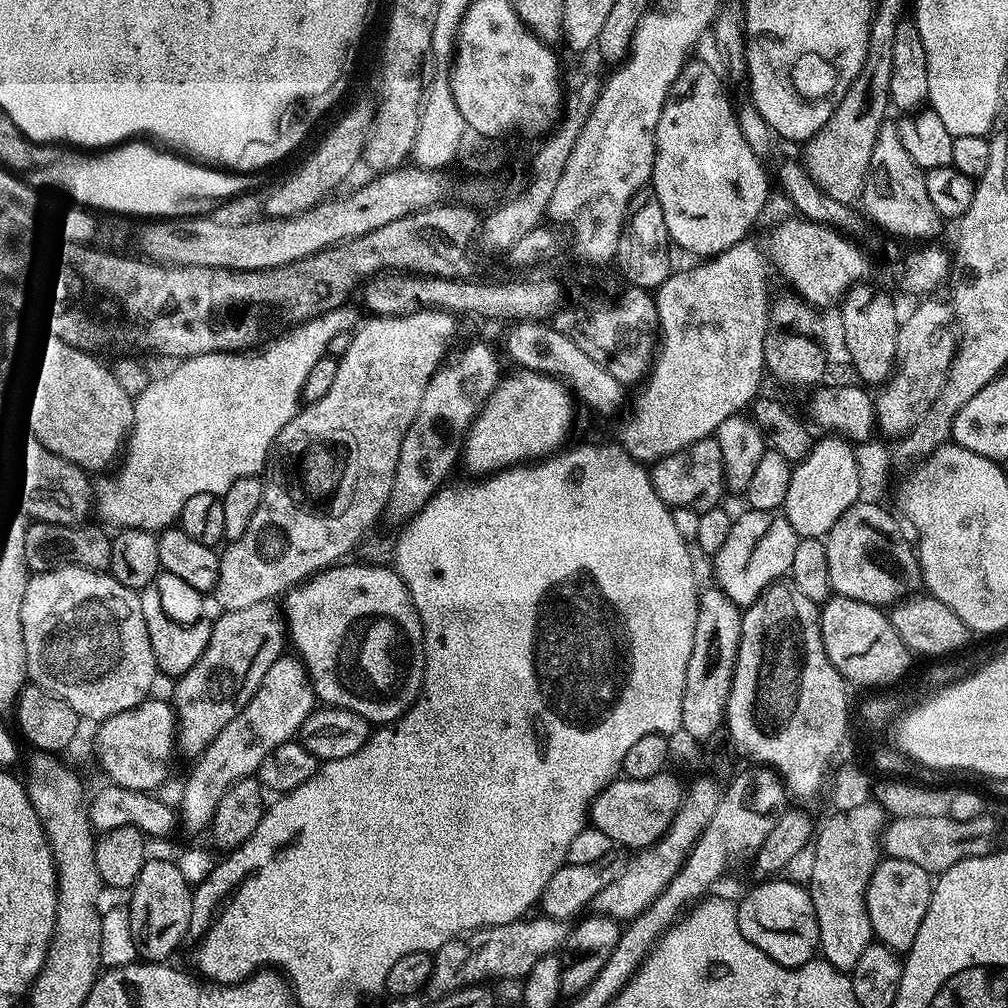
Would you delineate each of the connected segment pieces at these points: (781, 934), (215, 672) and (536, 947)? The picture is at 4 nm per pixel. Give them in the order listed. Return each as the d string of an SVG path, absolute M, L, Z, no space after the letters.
M768 878L757 888L752 888L744 896L744 901L736 904L736 917L738 918L738 930L742 930L742 938L746 938L746 942L750 942L754 946L758 946L758 950L762 950L762 954L766 954L774 962L781 964L783 968L801 968L806 962L810 962L817 955L820 946L820 931L818 930L818 918L814 914L814 902L812 901L812 893L807 887L804 888L800 884L795 884L792 880L780 880L784 878Z
M263 600L254 602L254 606L221 611L213 619L206 650L187 674L175 681L176 689L170 695L170 703L178 719L178 742L183 749L185 747L193 754L203 752L209 742L241 712L246 702L254 698L254 690L258 690L262 678L266 678L266 670L270 670L270 666L274 666L274 662L280 659L286 648L286 624L281 609L279 612L276 606L276 600Z
M542 914L537 915L537 917L537 920L532 920L533 918L521 918L515 920L514 922L510 922L509 924L493 924L490 928L478 928L467 934L454 936L452 939L447 940L447 942L445 942L443 946L441 946L439 950L437 950L437 952L435 952L435 954L432 956L432 973L422 989L422 996L425 996L425 1001L431 1002L434 1000L441 1000L442 997L448 996L452 992L456 992L459 988L467 988L468 985L479 982L490 982L488 980L492 979L494 976L501 976L500 980L504 982L515 981L517 978L524 978L531 970L531 967L534 966L534 964L538 962L540 958L555 953L558 949L556 947L558 947L559 944L561 947L561 945L567 941L568 933L570 931L569 925L563 920L551 920L548 916Z

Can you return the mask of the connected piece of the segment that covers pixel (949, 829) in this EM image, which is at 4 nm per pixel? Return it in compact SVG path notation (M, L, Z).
M985 814L978 818L970 818L970 822L958 822L950 815L944 817L898 817L885 823L878 836L878 844L885 857L902 862L914 862L914 866L922 866L930 874L939 874L950 870L958 862L962 862L971 856L986 856L997 847L996 835L1000 828L991 814Z

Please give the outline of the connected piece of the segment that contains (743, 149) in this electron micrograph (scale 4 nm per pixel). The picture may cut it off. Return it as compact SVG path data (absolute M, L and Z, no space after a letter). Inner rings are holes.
M695 60L685 64L682 74L678 74L672 94L658 118L656 157L650 187L661 203L669 241L677 249L693 252L696 258L711 258L730 250L730 246L742 242L753 231L752 227L763 214L764 203L768 200L770 176L764 173L761 157L751 149L739 129L733 101L728 101L728 92L719 74L710 65Z

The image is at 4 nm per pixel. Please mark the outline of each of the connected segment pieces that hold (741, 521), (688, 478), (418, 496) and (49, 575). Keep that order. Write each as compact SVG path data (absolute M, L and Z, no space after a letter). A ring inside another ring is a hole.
M744 510L741 516L733 519L730 535L714 557L715 583L734 603L741 606L753 604L770 585L788 576L800 539L783 511Z
M714 438L699 440L651 465L652 485L669 508L689 508L705 512L717 507L726 496L722 450Z
M472 344L440 365L422 394L422 406L402 438L398 470L392 487L391 507L418 510L445 487L452 467L462 460L468 431L502 379L500 360L488 344Z
M70 566L29 575L26 598L22 598L22 638L26 638L26 666L29 681L37 688L45 688L46 691L61 696L76 711L77 716L85 721L99 722L114 714L122 714L122 710L130 710L138 706L142 701L149 699L151 692L148 691L151 690L156 676L158 677L154 650L150 646L150 634L146 630L146 618L142 615L140 592L135 588L122 586L122 582L115 580L108 572L95 572L89 568Z

